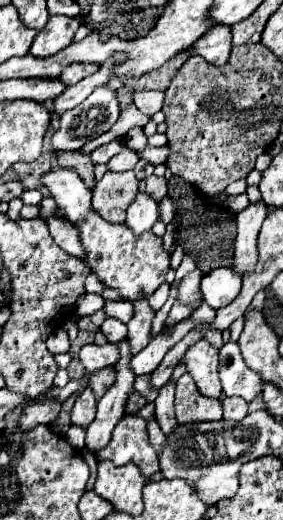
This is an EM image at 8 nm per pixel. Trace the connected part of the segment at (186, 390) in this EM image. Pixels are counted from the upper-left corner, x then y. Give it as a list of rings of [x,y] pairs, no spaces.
[[[184,374],[176,386],[176,418],[180,422],[222,420],[222,402],[200,396],[190,374]]]

